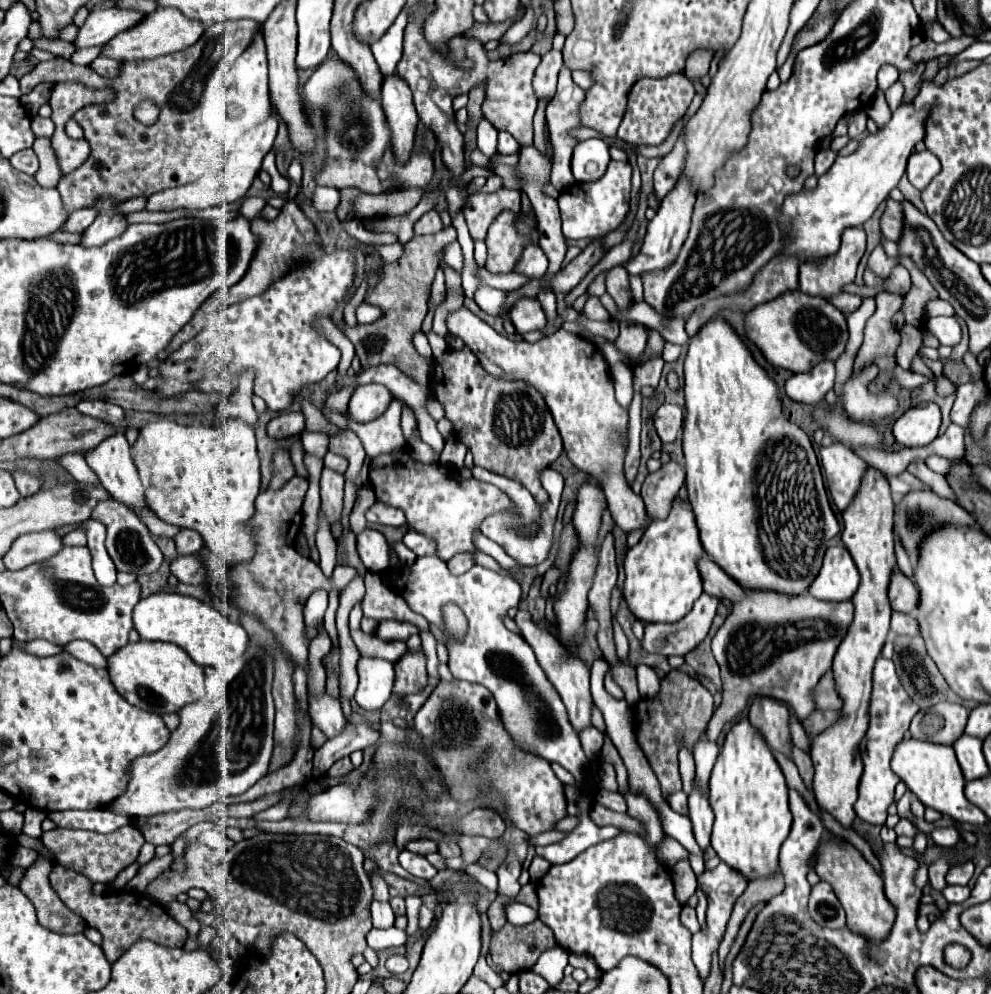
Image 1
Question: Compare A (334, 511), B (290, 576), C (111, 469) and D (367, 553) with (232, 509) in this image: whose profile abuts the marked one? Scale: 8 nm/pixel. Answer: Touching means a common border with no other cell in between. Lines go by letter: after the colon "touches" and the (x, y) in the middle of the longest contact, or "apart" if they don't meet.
A: apart
B: touches (253, 534)
C: touches (140, 479)
D: apart

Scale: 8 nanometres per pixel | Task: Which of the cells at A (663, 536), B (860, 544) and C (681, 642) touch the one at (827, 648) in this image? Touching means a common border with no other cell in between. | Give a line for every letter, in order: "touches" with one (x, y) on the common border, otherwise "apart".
A: touches (699, 572)
B: touches (846, 633)
C: touches (712, 595)

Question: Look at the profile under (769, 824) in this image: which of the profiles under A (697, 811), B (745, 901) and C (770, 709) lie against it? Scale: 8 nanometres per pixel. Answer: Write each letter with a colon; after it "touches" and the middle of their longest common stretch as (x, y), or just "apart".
A: touches (712, 813)
B: touches (763, 876)
C: touches (760, 734)

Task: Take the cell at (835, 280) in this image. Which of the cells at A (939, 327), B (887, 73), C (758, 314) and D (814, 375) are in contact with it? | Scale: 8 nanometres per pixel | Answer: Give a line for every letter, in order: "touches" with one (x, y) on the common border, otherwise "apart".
A: apart
B: apart
C: touches (812, 295)
D: apart

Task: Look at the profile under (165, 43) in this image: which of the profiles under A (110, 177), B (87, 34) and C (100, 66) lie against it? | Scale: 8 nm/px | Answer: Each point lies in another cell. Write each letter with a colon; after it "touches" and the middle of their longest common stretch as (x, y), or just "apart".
A: touches (167, 53)
B: touches (124, 31)
C: touches (111, 58)

